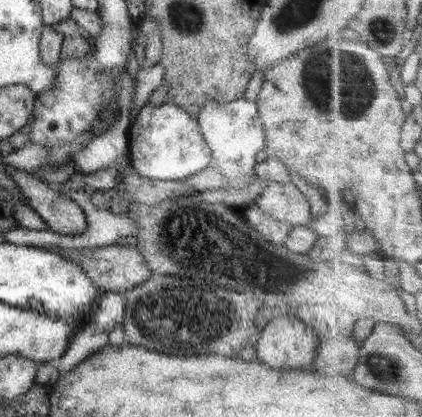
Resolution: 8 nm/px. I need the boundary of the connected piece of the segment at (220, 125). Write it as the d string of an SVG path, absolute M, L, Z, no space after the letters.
M208 98L204 106L198 110L196 120L210 148L210 164L217 167L218 173L226 180L226 186L222 190L231 192L245 188L249 184L248 178L253 175L253 166L257 164L254 161L255 154L265 149L265 132L256 111L256 104L244 98L223 103Z

